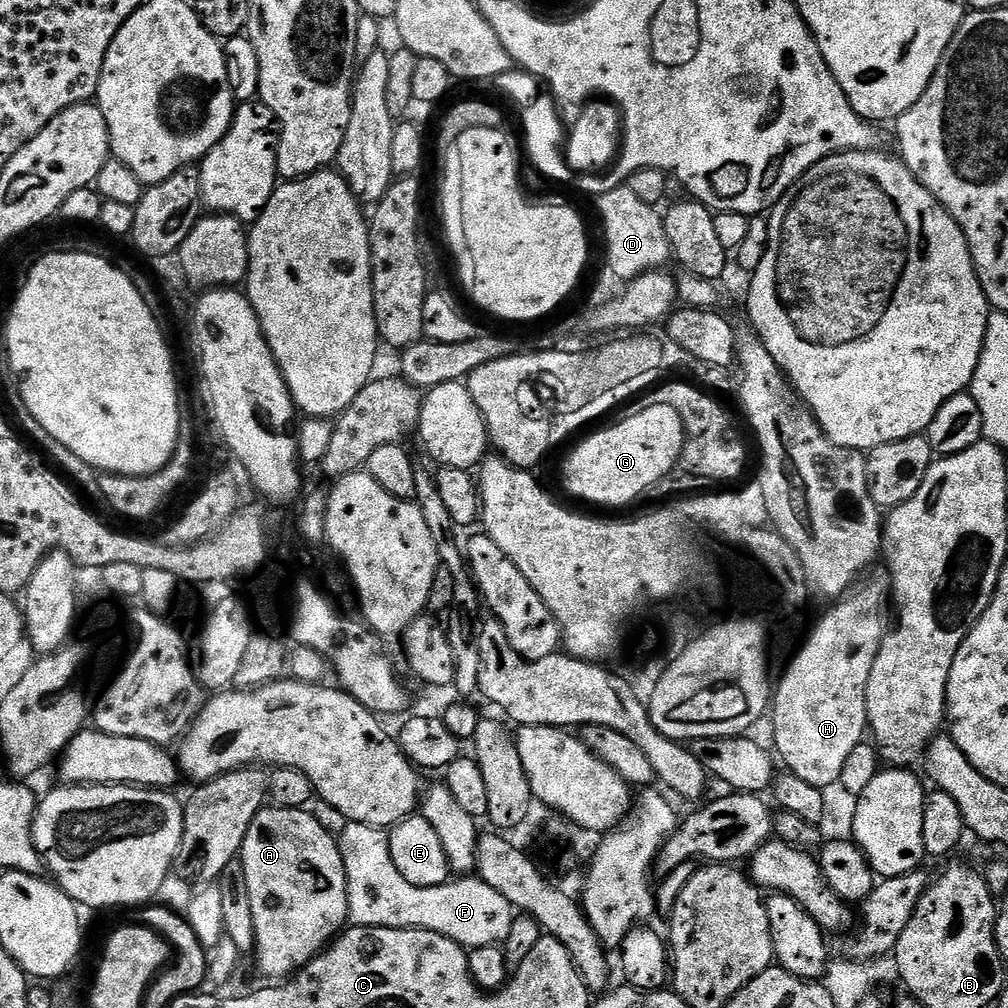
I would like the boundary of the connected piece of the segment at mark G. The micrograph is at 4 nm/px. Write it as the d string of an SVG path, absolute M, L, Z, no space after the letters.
M649 404L641 412L588 436L568 456L564 480L576 496L592 504L620 508L643 497L654 482L670 474L684 449L684 427L678 410L665 404Z

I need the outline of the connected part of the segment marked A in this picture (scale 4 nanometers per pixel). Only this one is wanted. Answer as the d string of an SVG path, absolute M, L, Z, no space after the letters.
M265 806L257 812L254 822L246 830L244 844L240 848L238 857L244 865L246 887L249 890L250 909L253 915L253 934L255 936L254 957L256 964L268 976L272 978L288 978L300 971L304 965L308 964L324 951L326 945L349 923L349 909L347 896L347 874L344 869L342 854L337 844L337 837L323 828L322 824L304 808L277 808L275 806Z

